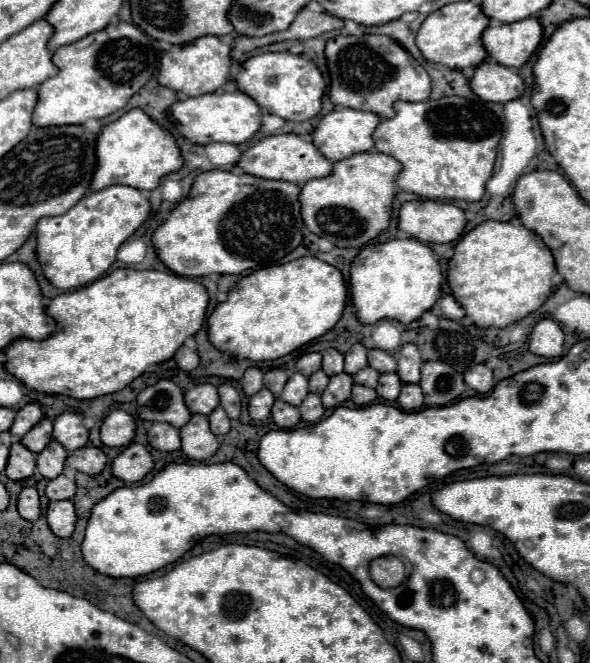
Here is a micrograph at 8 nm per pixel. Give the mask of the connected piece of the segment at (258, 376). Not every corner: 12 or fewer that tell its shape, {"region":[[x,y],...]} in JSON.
{"region":[[250,367],[244,373],[244,395],[256,395],[264,387],[262,371]]}

